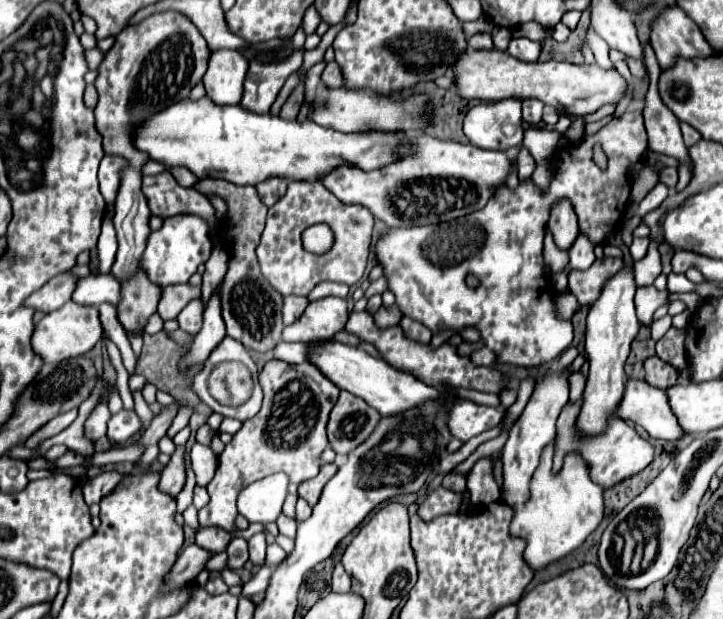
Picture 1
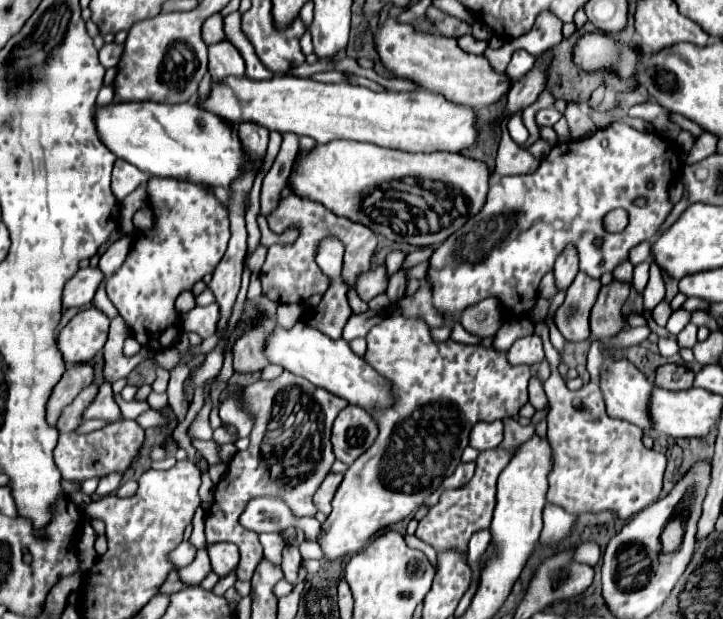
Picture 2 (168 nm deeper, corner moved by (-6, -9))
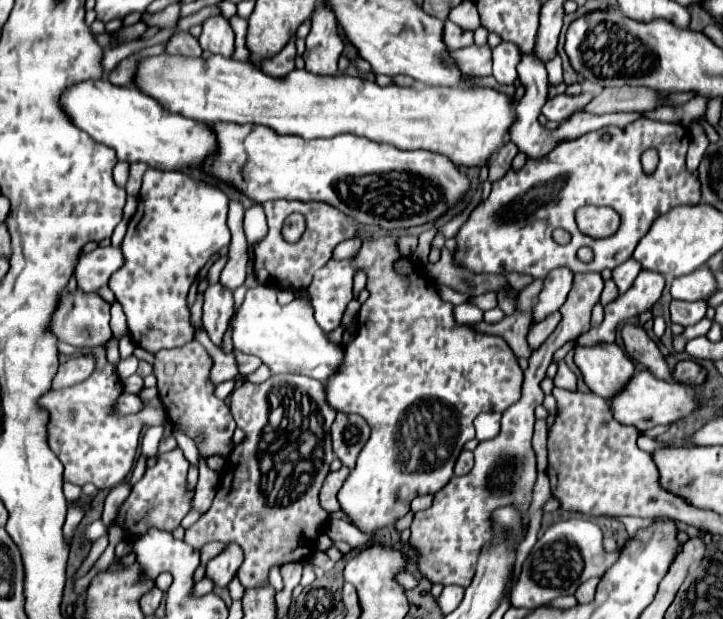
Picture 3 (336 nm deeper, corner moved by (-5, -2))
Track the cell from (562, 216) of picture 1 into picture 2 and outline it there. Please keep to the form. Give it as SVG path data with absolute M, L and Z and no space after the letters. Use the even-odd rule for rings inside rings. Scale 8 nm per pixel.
M571 244L565 246L565 250L559 254L557 262L555 262L555 280L559 290L567 290L569 284L573 282L575 274L579 270L579 258L577 258L577 248L573 248Z

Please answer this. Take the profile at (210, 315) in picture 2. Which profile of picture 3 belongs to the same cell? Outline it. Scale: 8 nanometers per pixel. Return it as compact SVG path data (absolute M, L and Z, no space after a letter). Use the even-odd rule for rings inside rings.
M216 283L210 285L204 293L204 329L210 341L216 347L222 347L224 333L228 329L228 321L234 315L234 291L226 289L224 285Z

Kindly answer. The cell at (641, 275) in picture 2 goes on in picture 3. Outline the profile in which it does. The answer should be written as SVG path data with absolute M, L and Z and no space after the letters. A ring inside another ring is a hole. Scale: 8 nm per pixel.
M642 269L636 281L632 283L632 287L604 307L604 321L598 327L588 329L588 343L590 345L612 343L616 339L616 331L618 331L616 327L620 327L632 317L652 311L664 287L666 287L664 275Z

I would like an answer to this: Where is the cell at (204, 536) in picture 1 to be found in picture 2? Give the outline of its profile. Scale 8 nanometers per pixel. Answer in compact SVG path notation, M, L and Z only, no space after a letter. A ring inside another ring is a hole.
M209 544L209 558L213 572L221 578L227 576L239 562L239 550L233 544Z

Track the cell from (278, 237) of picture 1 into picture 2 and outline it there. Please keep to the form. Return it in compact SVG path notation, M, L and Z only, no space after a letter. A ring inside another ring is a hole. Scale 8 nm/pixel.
M283 192L283 200L279 208L267 216L269 228L275 234L283 234L285 230L297 226L299 236L293 244L273 244L269 246L265 264L261 268L261 286L263 296L267 296L275 304L303 304L313 294L325 294L327 286L331 286L331 278L321 272L321 268L315 262L315 248L321 238L325 236L337 236L345 244L345 260L343 260L343 282L347 286L355 286L359 276L371 270L371 258L377 248L377 234L369 230L367 226L361 226L349 218L331 214L325 206L319 202L313 202L309 198L301 198L293 192Z

